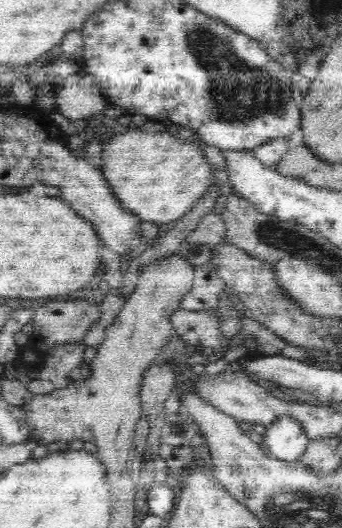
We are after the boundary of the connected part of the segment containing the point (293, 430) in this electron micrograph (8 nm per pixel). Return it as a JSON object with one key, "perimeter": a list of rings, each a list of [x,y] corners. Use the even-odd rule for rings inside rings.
{"perimeter":[[[277,417],[263,436],[271,455],[287,463],[299,462],[310,439],[298,421],[292,417]]]}

